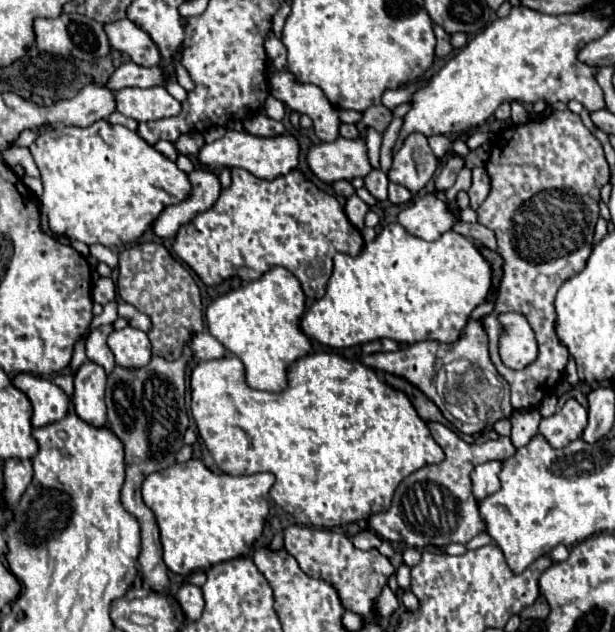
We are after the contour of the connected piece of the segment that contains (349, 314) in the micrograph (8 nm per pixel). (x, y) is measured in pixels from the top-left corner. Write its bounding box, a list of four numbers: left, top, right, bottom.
[300,224,492,348]

